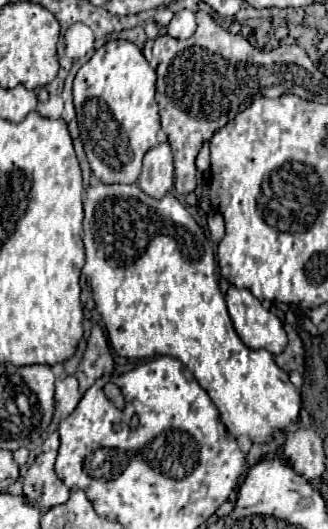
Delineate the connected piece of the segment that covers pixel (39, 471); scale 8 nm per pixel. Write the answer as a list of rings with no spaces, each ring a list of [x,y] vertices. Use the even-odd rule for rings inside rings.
[[[43,452],[35,458],[35,462],[29,466],[25,478],[23,478],[23,494],[39,506],[41,512],[63,504],[69,500],[69,488],[57,478],[53,466],[55,466],[57,452]]]

